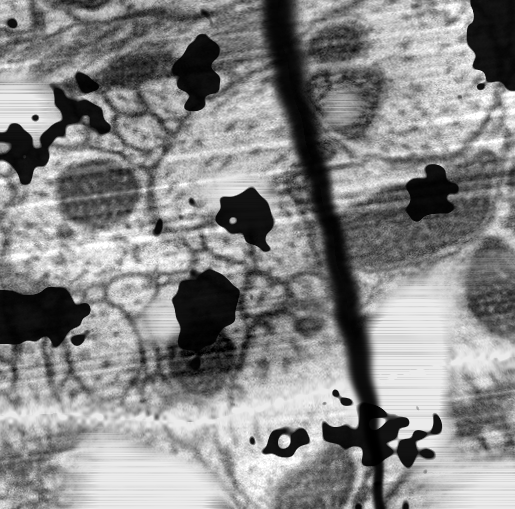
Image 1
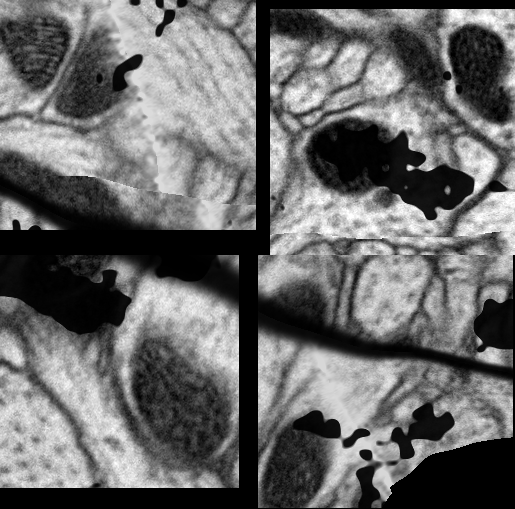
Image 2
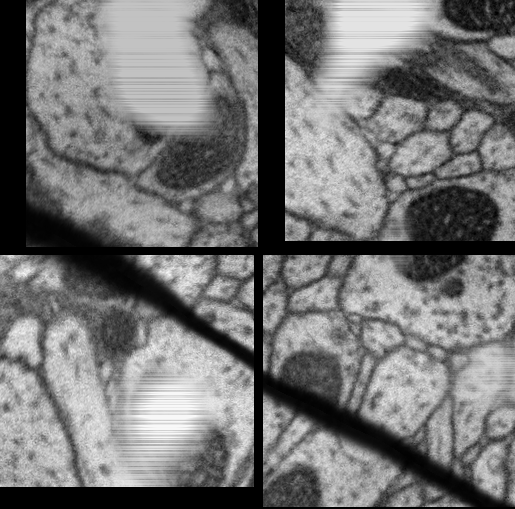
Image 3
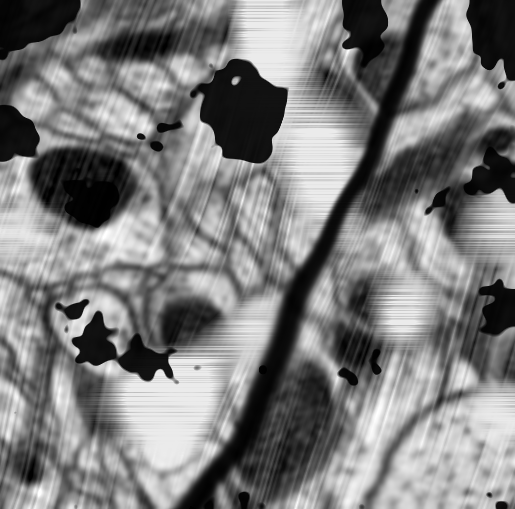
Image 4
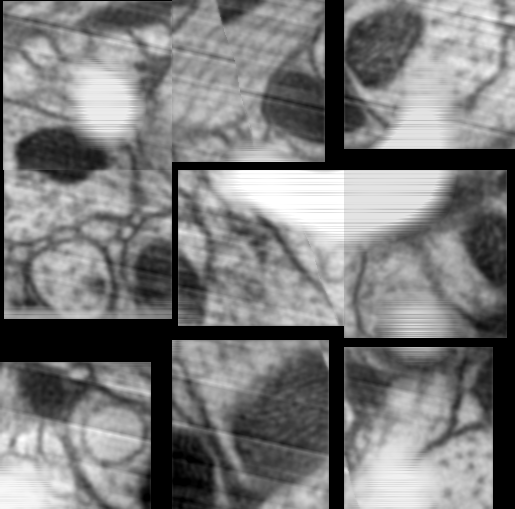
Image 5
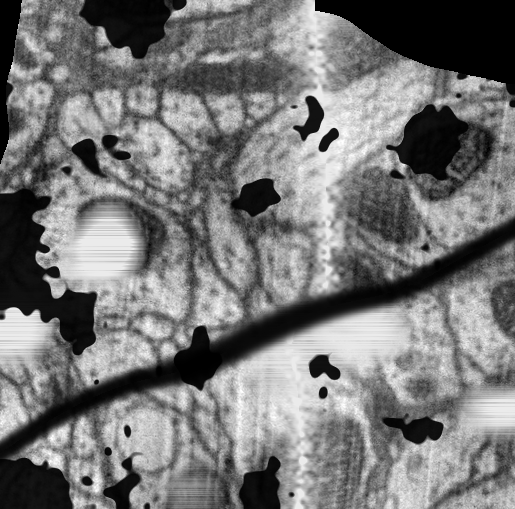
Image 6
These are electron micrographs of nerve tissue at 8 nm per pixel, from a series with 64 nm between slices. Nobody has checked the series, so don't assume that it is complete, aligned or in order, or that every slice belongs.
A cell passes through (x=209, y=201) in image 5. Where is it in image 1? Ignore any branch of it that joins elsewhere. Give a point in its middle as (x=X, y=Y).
(x=262, y=296)

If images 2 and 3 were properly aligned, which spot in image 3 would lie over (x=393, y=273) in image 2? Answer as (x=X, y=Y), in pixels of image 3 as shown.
(x=408, y=379)

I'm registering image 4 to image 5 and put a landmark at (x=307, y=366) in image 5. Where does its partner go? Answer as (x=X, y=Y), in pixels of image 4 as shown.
(x=298, y=365)

